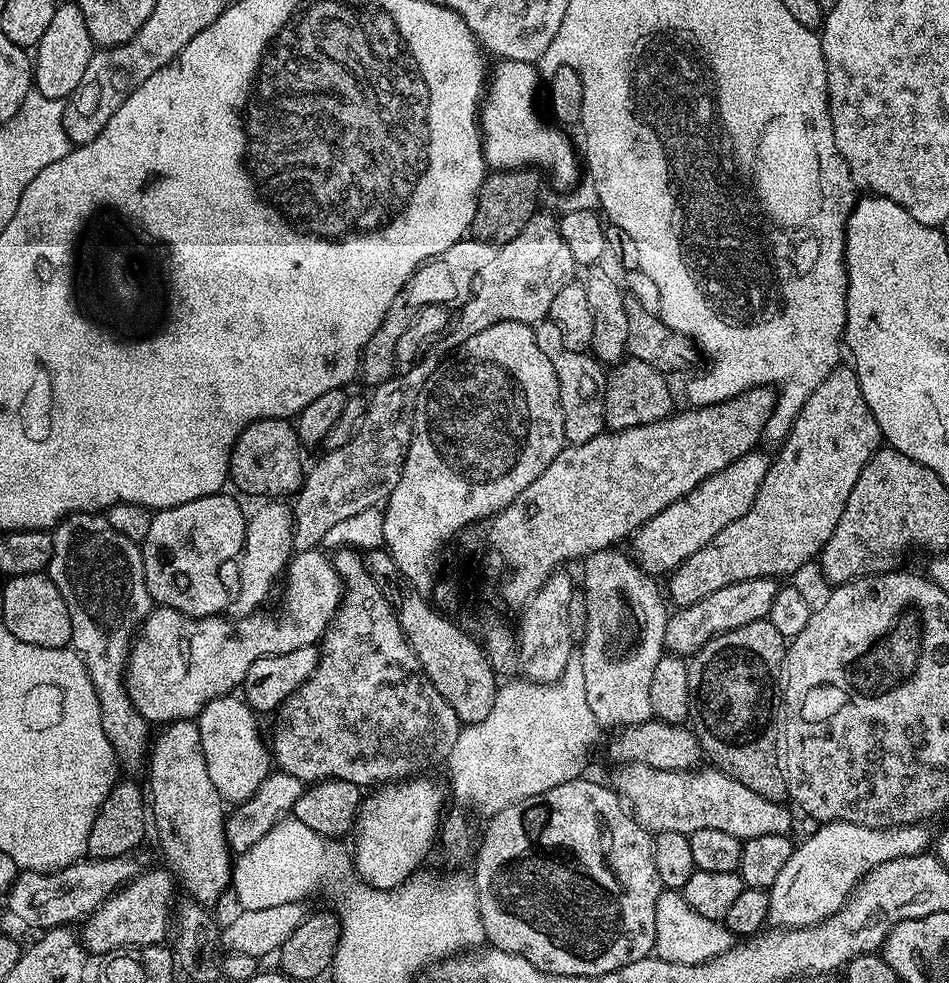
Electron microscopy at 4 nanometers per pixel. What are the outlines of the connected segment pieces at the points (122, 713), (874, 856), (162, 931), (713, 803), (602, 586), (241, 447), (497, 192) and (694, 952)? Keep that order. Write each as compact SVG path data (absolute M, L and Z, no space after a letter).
M77 512L74 516L67 516L56 525L51 535L53 554L46 574L52 579L54 586L58 586L58 594L62 594L66 610L70 610L70 647L82 658L90 674L90 682L98 694L102 730L106 730L106 738L110 738L112 749L116 751L116 759L123 767L124 764L128 768L136 768L139 764L141 767L150 751L150 725L132 705L128 687L124 685L124 669L128 666L128 652L132 648L132 641L154 607L152 596L146 590L140 545L123 534L118 534L118 530L110 526L107 515L94 512Z
M833 820L831 822L821 823L819 827L817 828L820 828L820 829L818 829L817 832L813 834L813 836L806 837L805 840L801 842L801 844L799 841L799 843L797 843L795 847L793 847L792 853L790 854L790 862L786 862L786 866L785 868L783 868L783 870L781 870L781 872L779 872L778 878L774 878L774 882L772 883L772 886L770 889L770 895L771 895L772 901L770 902L770 910L768 911L768 924L769 925L779 926L781 929L784 929L784 930L787 930L790 928L814 928L816 927L816 925L823 923L823 921L826 918L830 918L832 915L834 915L837 912L839 908L844 907L844 905L848 903L851 897L853 888L855 888L856 885L859 884L861 880L863 880L865 874L868 873L870 870L874 870L882 862L890 862L891 860L894 860L896 858L906 858L907 856L918 856L918 855L927 853L930 848L930 842L928 846L928 832L926 830L927 827L924 827L918 824L907 824L906 826L902 826L901 828L867 828L866 826L858 826L857 824L851 824L850 822L842 822L841 820Z
M160 868L153 872L141 871L83 921L82 943L89 953L97 952L98 955L107 957L129 946L145 948L151 944L163 945L167 936L169 939L178 884L171 871Z
M621 764L615 770L610 779L611 787L649 834L678 831L689 837L694 830L723 830L743 842L762 834L787 836L793 831L792 816L783 803L746 790L742 782L731 780L725 772L671 772L645 764Z
M616 550L591 552L583 557L586 626L580 640L584 641L578 644L587 703L604 730L629 728L653 719L650 681L658 658L666 652L664 639L670 615L665 593L661 585L656 585L657 577L641 570L627 551L612 551Z
M291 419L259 420L250 426L246 426L246 430L242 430L242 434L238 434L238 438L234 442L232 453L230 454L228 479L231 487L236 487L237 490L235 489L235 491L237 493L245 492L248 496L264 496L260 498L291 497L293 494L299 492L304 484L306 475L306 463L304 464L303 458L300 457L300 452L302 453L302 445L296 433L296 425Z
M532 168L497 169L487 173L476 200L470 229L473 237L497 246L516 238L539 209L540 179L541 175Z
M680 890L661 891L658 906L654 906L654 938L655 955L675 964L704 964L734 947L732 931L719 920L702 918L702 914L698 914L698 910L686 902L684 893Z

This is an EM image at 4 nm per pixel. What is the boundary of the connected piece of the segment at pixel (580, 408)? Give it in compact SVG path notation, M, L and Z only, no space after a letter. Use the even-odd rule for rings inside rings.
M543 320L533 329L538 348L554 367L558 379L559 405L563 412L563 434L568 444L581 444L605 431L604 395L606 374L603 365L595 356L570 347L565 342L561 327L551 320ZM604 371L604 373L602 372Z

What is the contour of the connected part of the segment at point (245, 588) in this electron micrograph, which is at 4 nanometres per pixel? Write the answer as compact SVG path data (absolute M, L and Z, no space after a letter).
M264 502L256 513L247 517L248 525L246 526L246 534L244 535L244 545L238 557L238 565L240 564L240 573L236 576L236 588L234 584L234 595L230 600L230 612L233 617L248 616L250 613L257 611L261 607L260 604L272 592L272 587L277 587L278 581L283 577L289 560L294 555L292 547L292 521L294 512L291 507L288 508L284 502Z

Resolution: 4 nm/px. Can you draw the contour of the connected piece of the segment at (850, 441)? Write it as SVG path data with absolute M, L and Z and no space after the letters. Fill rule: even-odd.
M837 366L806 398L806 406L779 445L780 453L771 457L754 506L671 573L668 588L666 584L671 603L676 608L694 606L722 586L763 576L792 576L803 564L813 563L834 534L858 474L881 444L880 427L862 398L855 368Z

